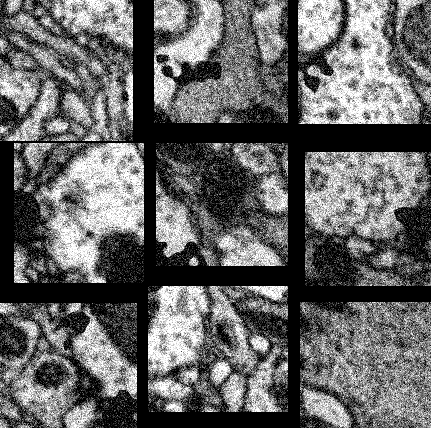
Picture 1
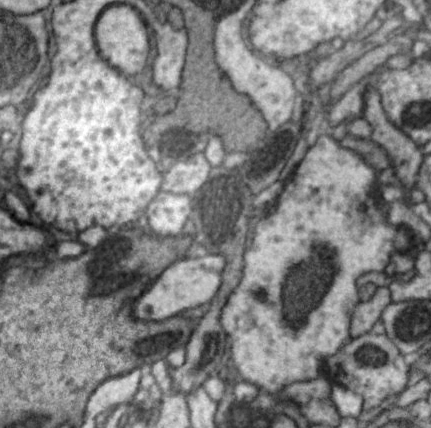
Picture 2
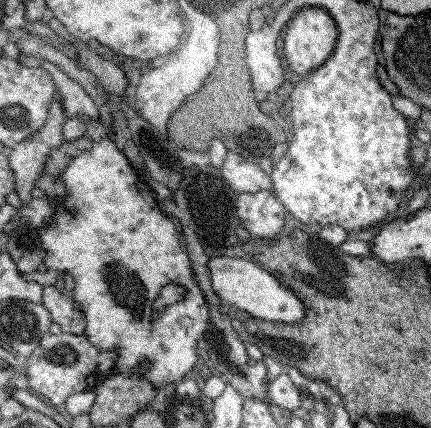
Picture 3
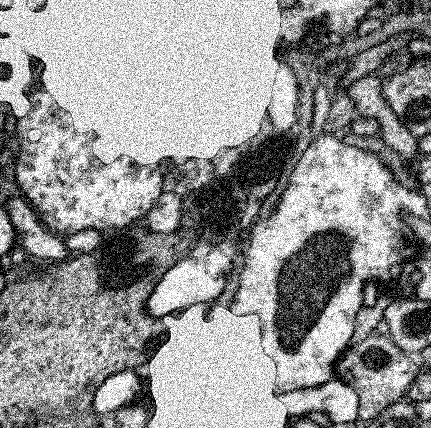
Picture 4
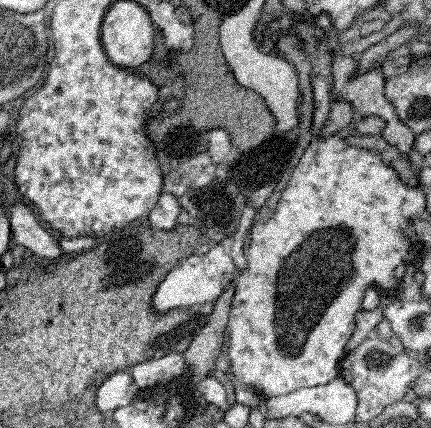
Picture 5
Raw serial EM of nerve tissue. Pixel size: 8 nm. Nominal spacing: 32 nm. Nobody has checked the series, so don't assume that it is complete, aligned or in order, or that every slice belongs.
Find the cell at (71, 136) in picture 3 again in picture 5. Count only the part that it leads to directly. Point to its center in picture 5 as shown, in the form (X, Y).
(371, 126)

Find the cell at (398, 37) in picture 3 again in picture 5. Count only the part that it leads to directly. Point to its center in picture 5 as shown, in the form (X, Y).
(0, 55)

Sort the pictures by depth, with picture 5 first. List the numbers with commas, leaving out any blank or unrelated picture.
5, 4, 1, 2, 3

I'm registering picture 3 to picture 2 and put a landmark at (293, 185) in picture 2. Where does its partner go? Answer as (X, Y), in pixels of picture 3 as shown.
(137, 185)

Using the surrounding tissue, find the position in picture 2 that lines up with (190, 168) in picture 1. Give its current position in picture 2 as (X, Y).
(252, 188)

